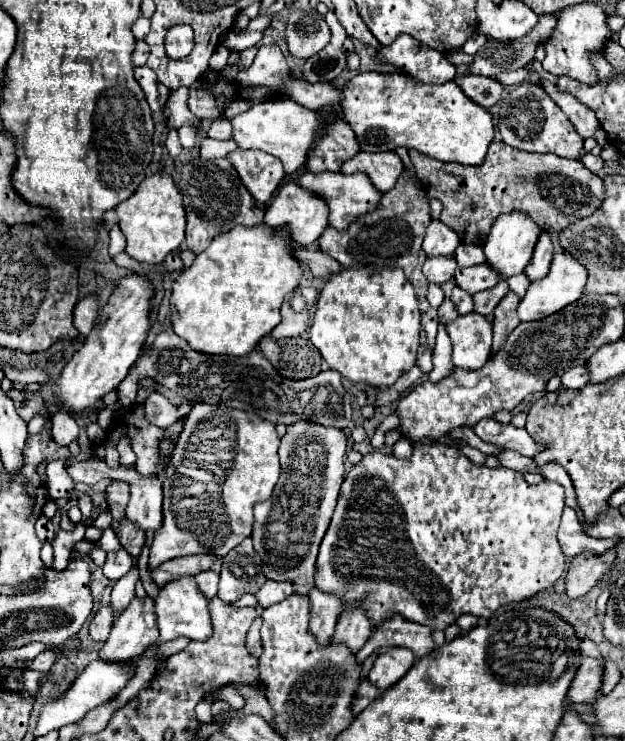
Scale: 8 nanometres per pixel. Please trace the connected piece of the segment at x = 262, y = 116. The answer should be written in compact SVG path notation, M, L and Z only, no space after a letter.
M270 98L232 118L232 138L240 148L262 150L276 156L282 162L286 174L294 174L300 166L304 166L304 162L308 160L308 150L314 146L320 130L324 130L326 126L328 120L320 112L310 110L290 98Z

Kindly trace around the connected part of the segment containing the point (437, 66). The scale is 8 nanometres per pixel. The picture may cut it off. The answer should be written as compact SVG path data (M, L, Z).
M400 34L394 44L382 48L378 56L382 62L394 64L408 76L414 76L422 82L444 84L456 76L456 68L446 60L442 52L418 42L410 34Z

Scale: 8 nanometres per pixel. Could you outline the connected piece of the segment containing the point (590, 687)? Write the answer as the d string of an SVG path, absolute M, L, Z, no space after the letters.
M582 658L578 676L574 678L574 684L570 688L570 702L580 704L580 702L596 700L602 688L602 676L604 676L602 658Z

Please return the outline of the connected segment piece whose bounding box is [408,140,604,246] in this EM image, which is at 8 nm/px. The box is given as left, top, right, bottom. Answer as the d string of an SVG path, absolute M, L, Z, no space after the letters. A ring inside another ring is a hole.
M493 141L486 158L478 166L458 162L440 162L416 150L408 150L428 196L438 198L444 206L440 220L450 226L464 244L484 246L496 216L508 210L526 210L544 232L562 232L572 222L592 216L604 200L604 180L592 174L580 160L560 158L556 154L530 154L508 144Z

